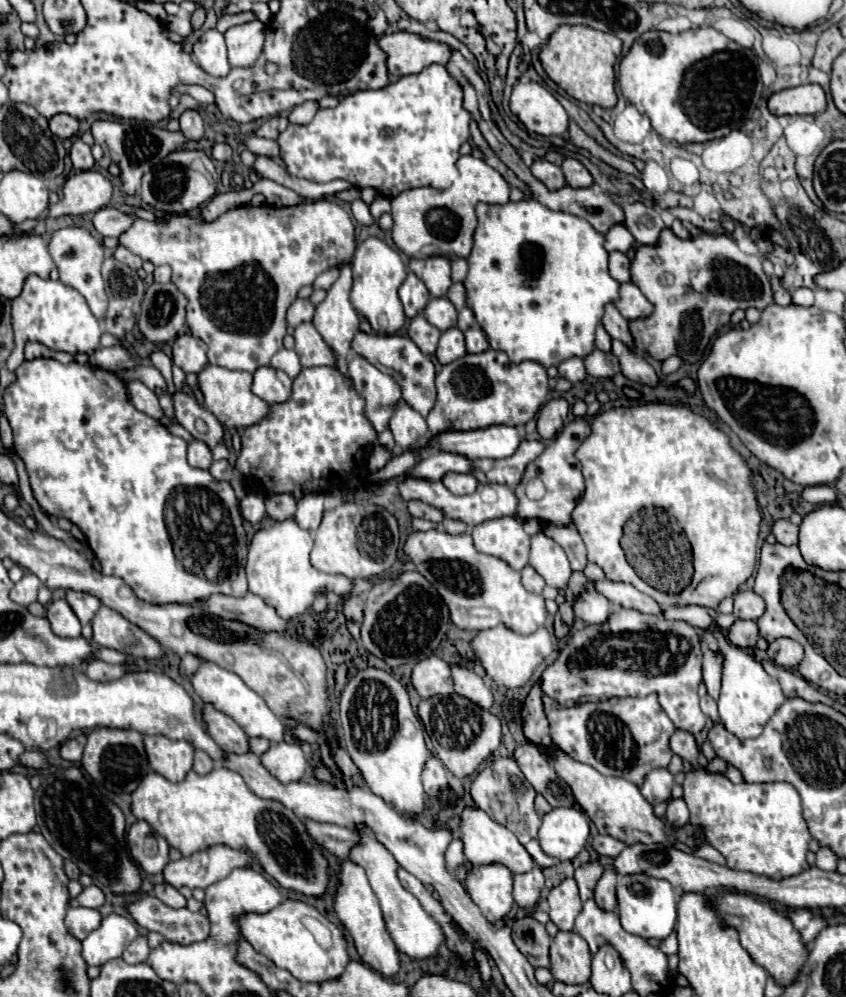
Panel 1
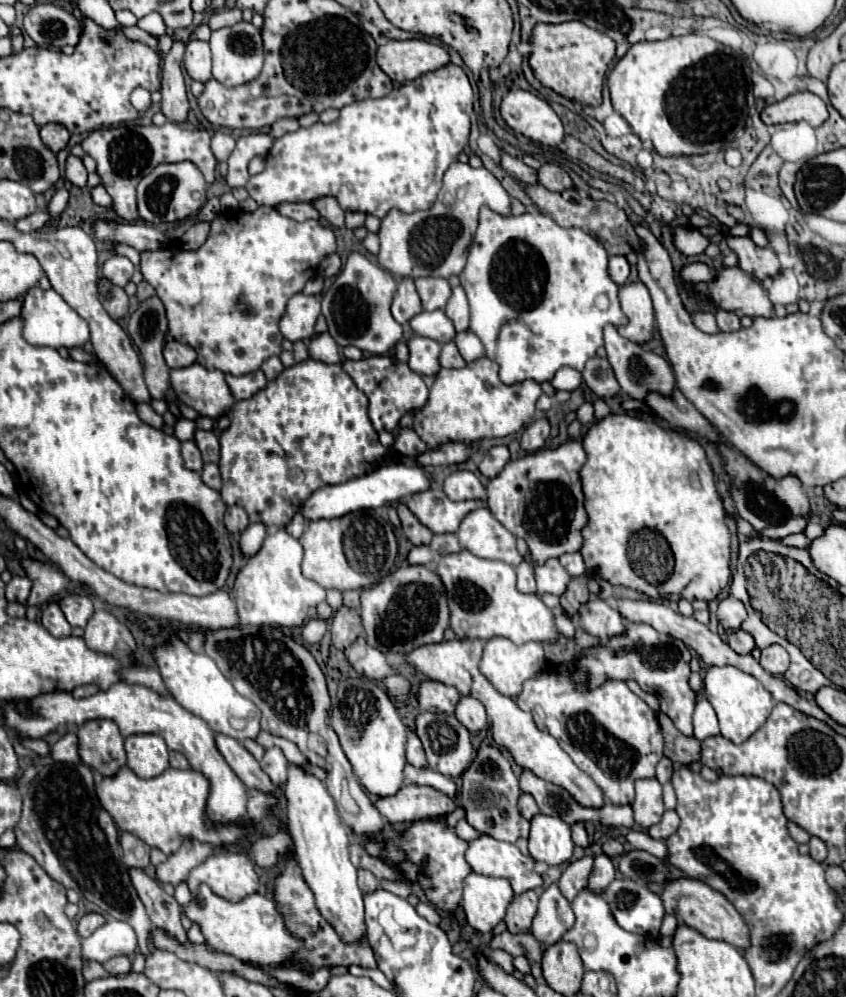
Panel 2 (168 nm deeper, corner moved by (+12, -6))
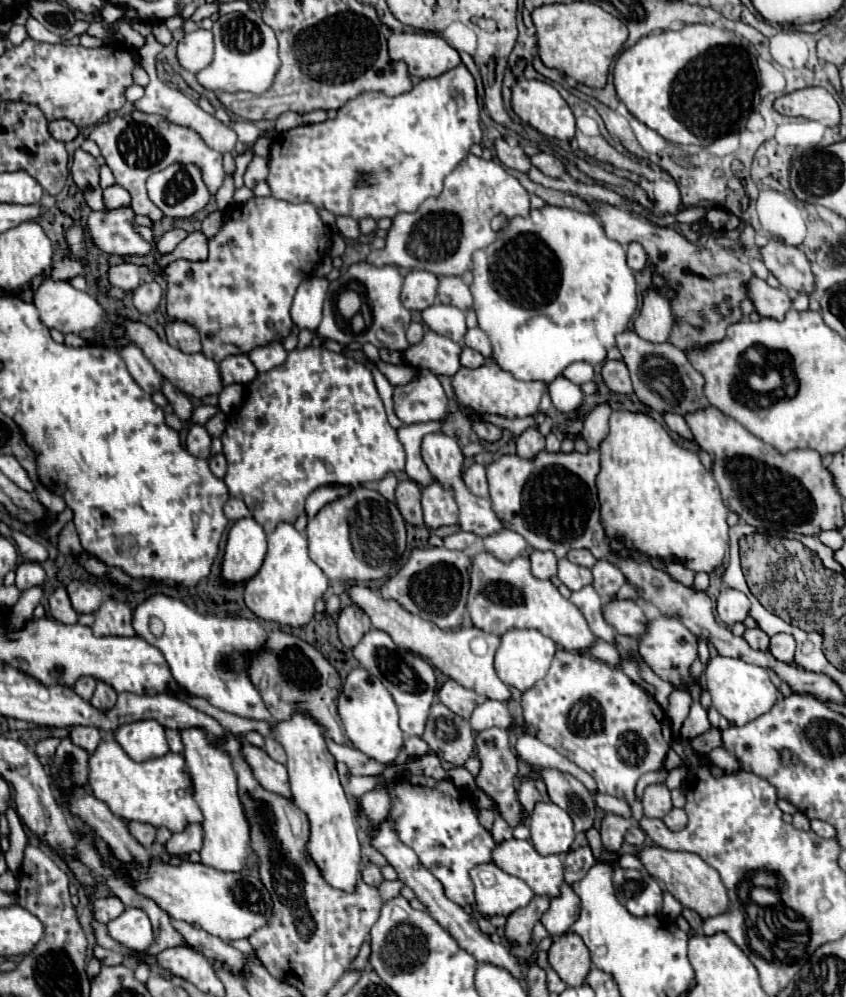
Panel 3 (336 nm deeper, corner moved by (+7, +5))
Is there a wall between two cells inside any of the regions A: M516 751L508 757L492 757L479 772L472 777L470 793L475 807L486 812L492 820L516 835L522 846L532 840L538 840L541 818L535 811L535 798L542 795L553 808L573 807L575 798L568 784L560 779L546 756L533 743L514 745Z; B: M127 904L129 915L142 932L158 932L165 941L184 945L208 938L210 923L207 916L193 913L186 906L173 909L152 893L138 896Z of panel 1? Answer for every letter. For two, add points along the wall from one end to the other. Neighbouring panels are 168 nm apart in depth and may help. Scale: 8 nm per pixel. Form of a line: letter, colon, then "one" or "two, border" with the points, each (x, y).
A: two, border (511, 754), (521, 773), (537, 793)
B: one

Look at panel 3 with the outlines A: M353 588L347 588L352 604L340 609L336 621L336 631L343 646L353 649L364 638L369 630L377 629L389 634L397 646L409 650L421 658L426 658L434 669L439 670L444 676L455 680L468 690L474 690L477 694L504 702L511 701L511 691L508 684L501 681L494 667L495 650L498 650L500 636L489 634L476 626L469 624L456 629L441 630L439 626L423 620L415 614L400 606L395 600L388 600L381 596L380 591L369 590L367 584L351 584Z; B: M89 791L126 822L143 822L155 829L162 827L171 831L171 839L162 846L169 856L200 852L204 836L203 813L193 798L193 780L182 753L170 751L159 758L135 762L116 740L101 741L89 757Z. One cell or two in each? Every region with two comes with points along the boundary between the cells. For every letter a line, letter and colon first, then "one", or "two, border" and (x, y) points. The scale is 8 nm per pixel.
A: two, border (353, 603), (368, 616), (372, 628)
B: two, border (201, 823), (188, 823), (181, 830), (172, 833)

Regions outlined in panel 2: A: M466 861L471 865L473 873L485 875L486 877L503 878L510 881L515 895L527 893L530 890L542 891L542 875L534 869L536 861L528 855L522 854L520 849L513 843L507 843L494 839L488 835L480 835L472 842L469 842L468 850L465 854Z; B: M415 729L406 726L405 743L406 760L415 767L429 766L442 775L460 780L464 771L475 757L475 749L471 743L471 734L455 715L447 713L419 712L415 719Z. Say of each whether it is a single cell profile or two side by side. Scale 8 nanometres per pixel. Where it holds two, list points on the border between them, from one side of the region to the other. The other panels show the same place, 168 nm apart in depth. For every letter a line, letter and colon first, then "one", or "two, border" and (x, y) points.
A: one
B: two, border (415, 729), (417, 737), (421, 742), (427, 765)

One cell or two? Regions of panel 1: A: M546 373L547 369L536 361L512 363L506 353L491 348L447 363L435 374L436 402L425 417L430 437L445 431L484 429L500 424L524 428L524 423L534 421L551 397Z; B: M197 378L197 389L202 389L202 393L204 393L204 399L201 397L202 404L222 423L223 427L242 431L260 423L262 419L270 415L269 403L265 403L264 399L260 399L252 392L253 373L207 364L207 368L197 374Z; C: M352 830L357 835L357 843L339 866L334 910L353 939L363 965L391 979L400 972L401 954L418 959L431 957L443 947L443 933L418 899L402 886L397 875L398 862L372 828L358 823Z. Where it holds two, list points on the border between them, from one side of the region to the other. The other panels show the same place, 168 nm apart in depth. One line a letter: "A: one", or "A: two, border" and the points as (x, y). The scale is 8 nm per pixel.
A: one
B: one
C: two, border (347, 860), (349, 859), (363, 868), (369, 886), (381, 908), (387, 933), (401, 953)

